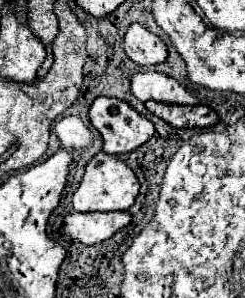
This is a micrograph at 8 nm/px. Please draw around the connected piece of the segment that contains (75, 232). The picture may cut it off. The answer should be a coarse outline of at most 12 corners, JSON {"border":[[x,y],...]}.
{"border":[[72,212],[64,234],[90,246],[130,224],[128,212]]}

